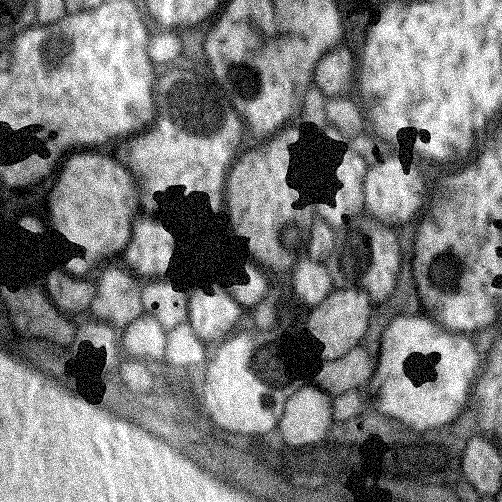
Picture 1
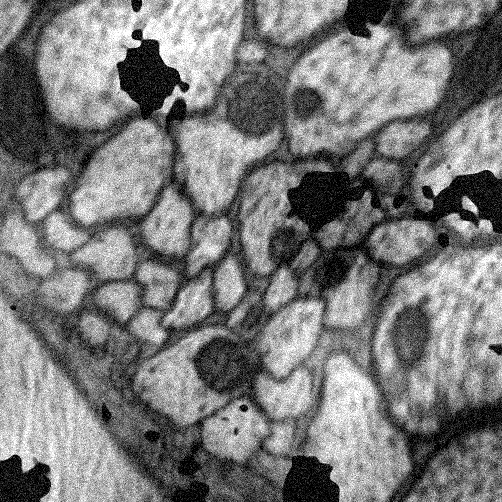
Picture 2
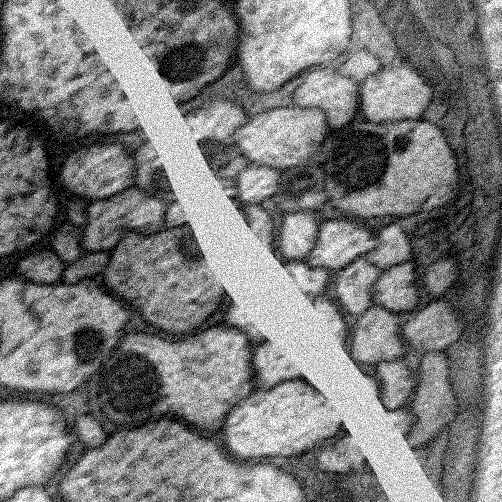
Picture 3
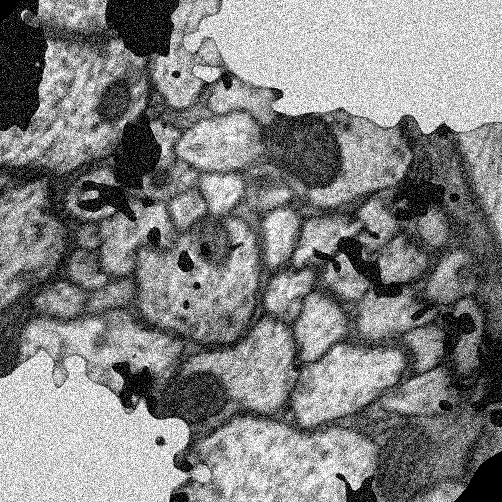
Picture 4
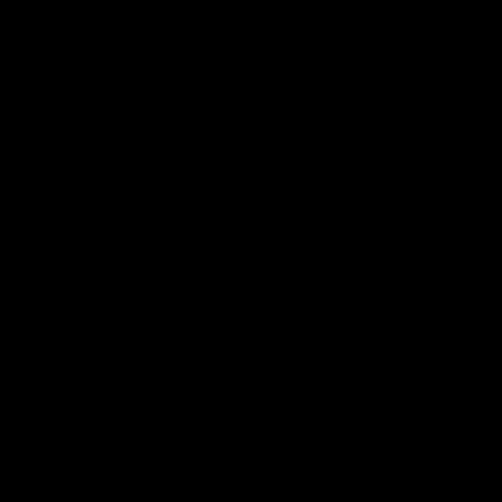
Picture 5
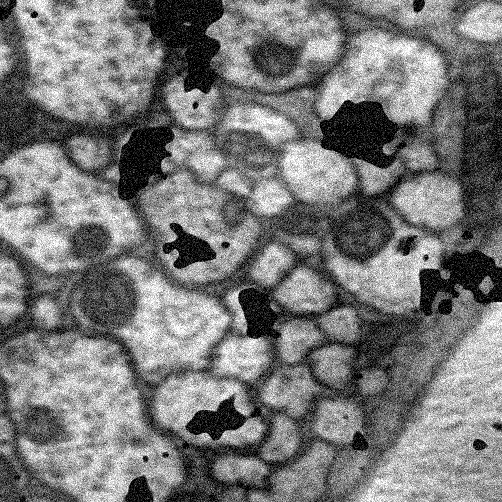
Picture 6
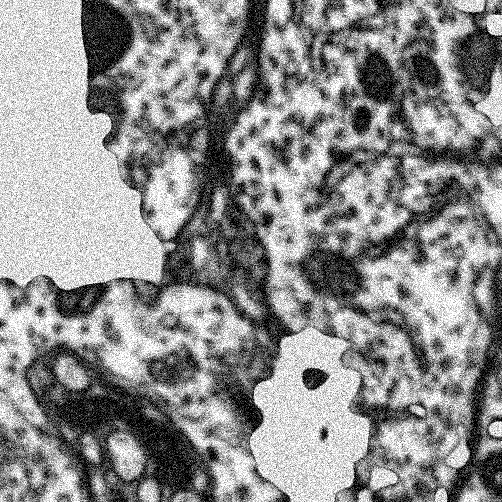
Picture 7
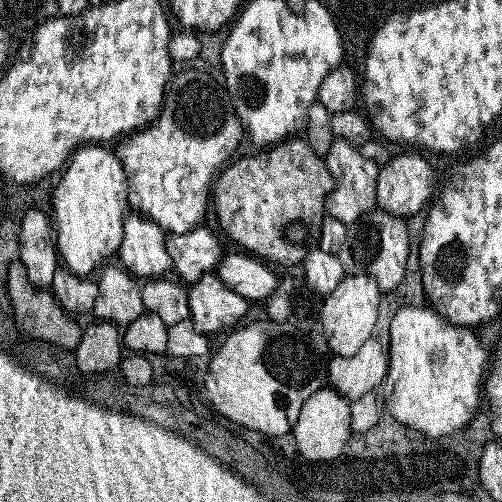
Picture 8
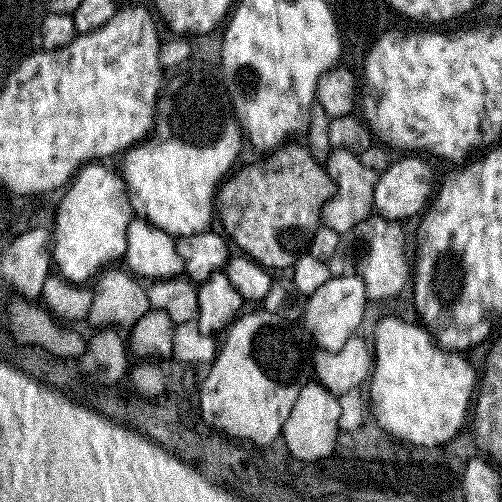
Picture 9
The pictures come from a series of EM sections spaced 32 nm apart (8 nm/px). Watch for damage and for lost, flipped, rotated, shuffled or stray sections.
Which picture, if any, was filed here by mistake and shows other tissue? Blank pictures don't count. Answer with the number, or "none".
7

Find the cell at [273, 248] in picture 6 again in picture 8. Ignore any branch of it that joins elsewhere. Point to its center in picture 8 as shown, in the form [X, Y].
[245, 275]

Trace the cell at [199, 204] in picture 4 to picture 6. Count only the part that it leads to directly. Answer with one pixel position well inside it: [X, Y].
[234, 181]

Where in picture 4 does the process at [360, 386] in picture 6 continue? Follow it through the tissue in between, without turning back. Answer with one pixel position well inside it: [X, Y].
[432, 227]

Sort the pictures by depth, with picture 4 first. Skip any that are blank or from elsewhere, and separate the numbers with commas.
4, 9, 2, 3, 8, 1, 6

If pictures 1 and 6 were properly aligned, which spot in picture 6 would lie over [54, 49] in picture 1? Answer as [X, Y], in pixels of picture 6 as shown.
[41, 427]

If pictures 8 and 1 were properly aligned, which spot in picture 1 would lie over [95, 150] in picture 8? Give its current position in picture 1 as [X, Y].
[90, 155]

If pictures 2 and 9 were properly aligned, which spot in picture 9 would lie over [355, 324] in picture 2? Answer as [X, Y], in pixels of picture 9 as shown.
[396, 289]

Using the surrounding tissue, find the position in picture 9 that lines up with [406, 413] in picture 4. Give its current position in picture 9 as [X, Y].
[19, 238]

